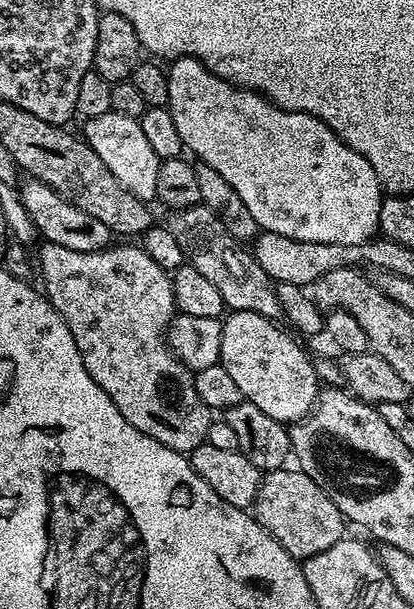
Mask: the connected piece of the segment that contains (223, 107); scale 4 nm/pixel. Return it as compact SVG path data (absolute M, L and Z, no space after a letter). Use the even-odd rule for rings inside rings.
M198 58L172 59L168 63L167 73L169 76L168 107L171 116L175 119L175 128L179 131L179 140L183 140L185 150L198 163L210 166L219 172L219 175L223 176L232 188L235 188L235 192L239 194L240 199L243 200L247 210L254 216L262 231L287 236L291 240L314 242L315 244L363 244L378 233L383 187L375 176L375 168L371 168L371 164L367 164L367 160L363 160L363 156L359 156L359 152L355 152L355 148L351 148L343 140L339 140L339 136L335 136L335 132L331 132L331 128L327 124L323 124L323 120L305 114L302 110L281 110L274 102L264 98L255 90L244 90L241 86L232 86L227 80L210 72Z

